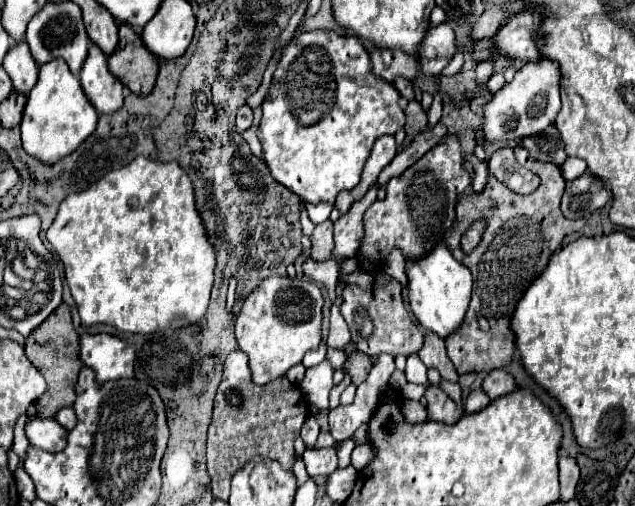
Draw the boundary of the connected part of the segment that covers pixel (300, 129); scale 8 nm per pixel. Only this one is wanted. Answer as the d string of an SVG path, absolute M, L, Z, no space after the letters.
M332 29L304 31L302 41L292 41L282 49L272 87L268 89L268 99L262 105L264 115L258 125L258 137L272 177L292 189L304 203L334 205L340 191L350 191L360 183L374 141L404 127L406 117L398 107L398 97L400 93L392 83L372 73L370 55L356 35L342 35Z

